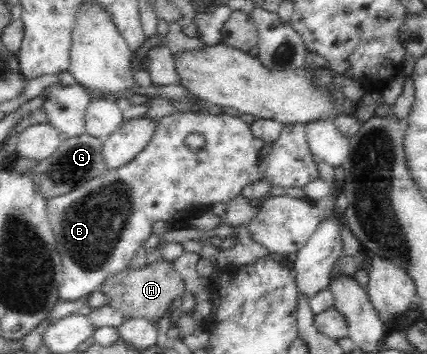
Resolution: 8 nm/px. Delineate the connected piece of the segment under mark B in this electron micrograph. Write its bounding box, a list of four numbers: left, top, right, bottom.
[47,111,320,301]

